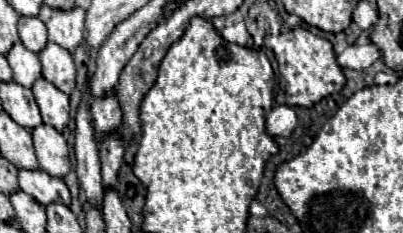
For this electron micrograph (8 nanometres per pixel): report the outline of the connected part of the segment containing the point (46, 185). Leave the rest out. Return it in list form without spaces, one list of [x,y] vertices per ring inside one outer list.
[[[21,169],[19,171],[19,187],[21,187],[21,191],[31,195],[35,201],[39,201],[45,207],[55,201],[59,201],[67,207],[71,205],[71,195],[69,195],[69,189],[63,183],[63,179],[51,177],[45,171]]]

